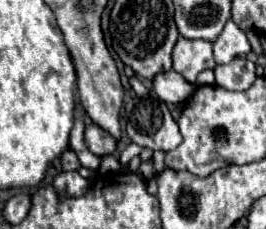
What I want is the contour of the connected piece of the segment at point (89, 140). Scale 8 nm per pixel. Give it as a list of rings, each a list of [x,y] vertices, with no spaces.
[[[89,124],[85,128],[85,144],[87,148],[95,154],[95,156],[107,156],[115,152],[117,142],[113,140],[113,136],[109,132],[105,132],[103,128],[99,128],[97,124]]]

